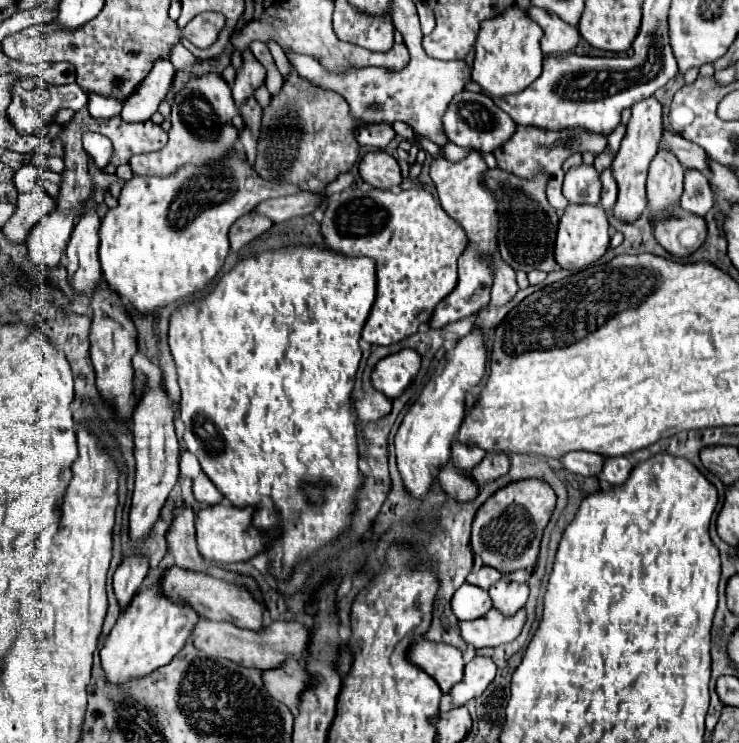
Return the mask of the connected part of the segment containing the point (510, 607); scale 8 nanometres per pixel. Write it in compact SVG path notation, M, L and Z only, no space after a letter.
M506 575L496 581L490 589L488 589L490 597L492 597L492 603L498 611L502 611L504 615L510 615L510 613L516 613L520 607L524 607L526 599L528 599L528 585L526 583L516 583L516 581L510 581Z

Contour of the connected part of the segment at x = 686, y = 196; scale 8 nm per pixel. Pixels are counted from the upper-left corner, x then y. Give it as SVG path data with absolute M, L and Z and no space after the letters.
M686 171L684 193L680 197L680 203L682 203L682 209L686 209L688 213L694 213L694 215L700 215L700 217L704 217L712 209L712 205L714 205L712 189L710 189L708 177L704 173Z

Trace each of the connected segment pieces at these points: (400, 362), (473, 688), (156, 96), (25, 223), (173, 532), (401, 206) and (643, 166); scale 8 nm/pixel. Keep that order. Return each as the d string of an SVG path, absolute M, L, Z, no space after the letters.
M402 349L394 355L380 359L372 371L374 389L386 397L398 397L420 371L420 355L414 349Z
M474 657L470 663L466 663L464 667L464 677L460 683L456 683L450 689L450 697L452 697L452 705L454 707L462 707L466 705L470 699L480 697L484 693L484 689L492 683L496 675L496 665L490 657Z
M156 61L150 75L140 83L138 91L124 103L120 117L124 121L146 121L150 119L158 105L166 99L168 91L172 89L176 69L170 61Z
M44 189L26 193L26 195L18 195L16 213L2 227L6 241L14 245L26 243L30 229L34 229L34 225L42 221L42 217L46 217L54 207L56 207L56 201Z
M182 505L176 511L174 521L170 523L170 529L166 533L166 541L168 541L168 551L172 555L174 565L184 567L184 569L204 571L204 573L208 573L212 577L220 577L220 579L226 579L226 581L236 581L240 585L246 585L254 593L254 597L260 597L260 601L262 601L262 595L260 595L254 579L224 571L224 569L216 567L214 563L206 561L198 553L196 539L194 539L194 511L192 511L190 505Z
M346 189L330 199L320 225L326 249L348 257L370 257L376 261L376 273L378 273L376 300L362 329L362 339L372 345L392 345L414 335L422 325L430 323L438 303L444 297L448 297L458 285L456 263L468 245L466 233L454 219L446 215L440 203L424 189L406 189L406 191Z
M648 97L632 105L632 117L626 127L626 135L622 139L622 145L612 161L612 173L618 183L618 201L614 205L614 217L624 223L634 223L646 209L646 177L648 177L648 165L658 153L658 141L662 137L662 105L656 101L656 97Z

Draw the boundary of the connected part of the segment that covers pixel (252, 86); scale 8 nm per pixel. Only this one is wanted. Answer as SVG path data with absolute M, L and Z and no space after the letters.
M244 51L244 65L236 73L236 81L232 85L232 95L236 105L238 107L244 105L244 101L250 99L254 91L264 85L264 81L266 81L266 69L254 59L250 51Z

